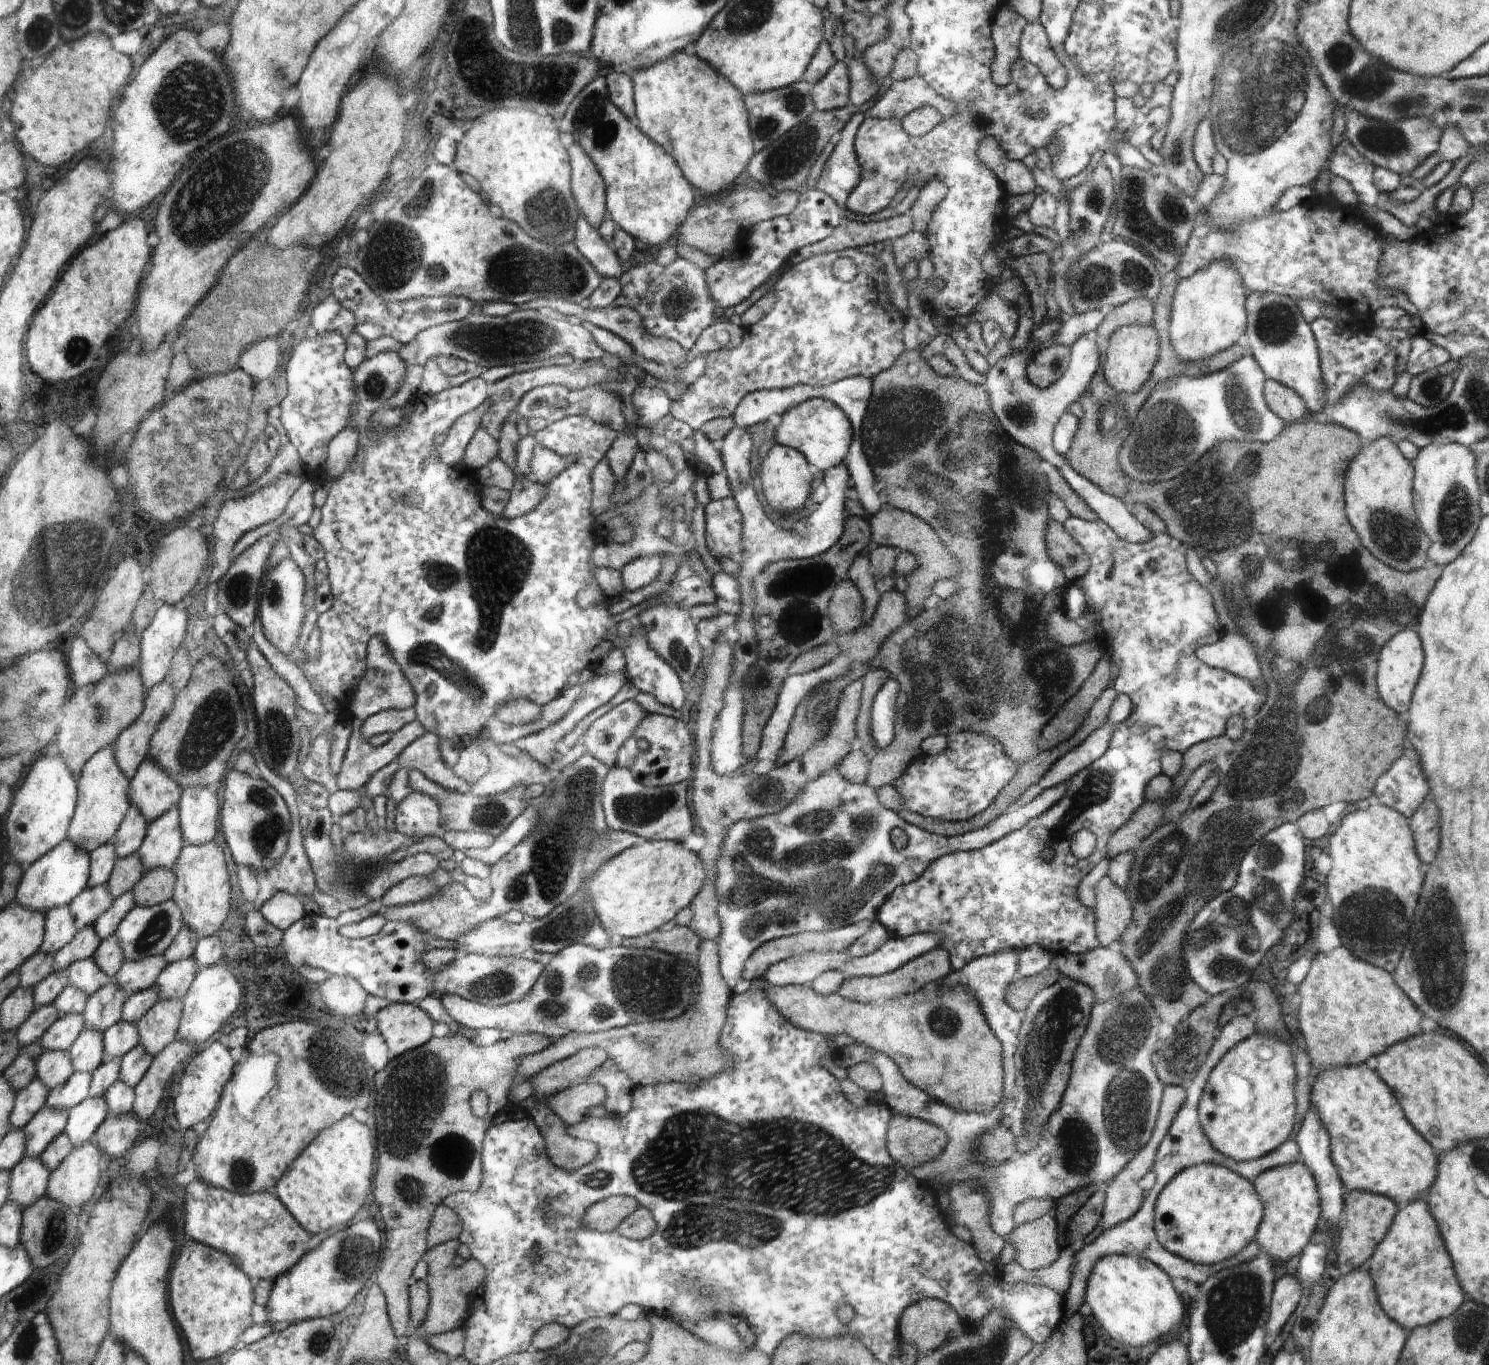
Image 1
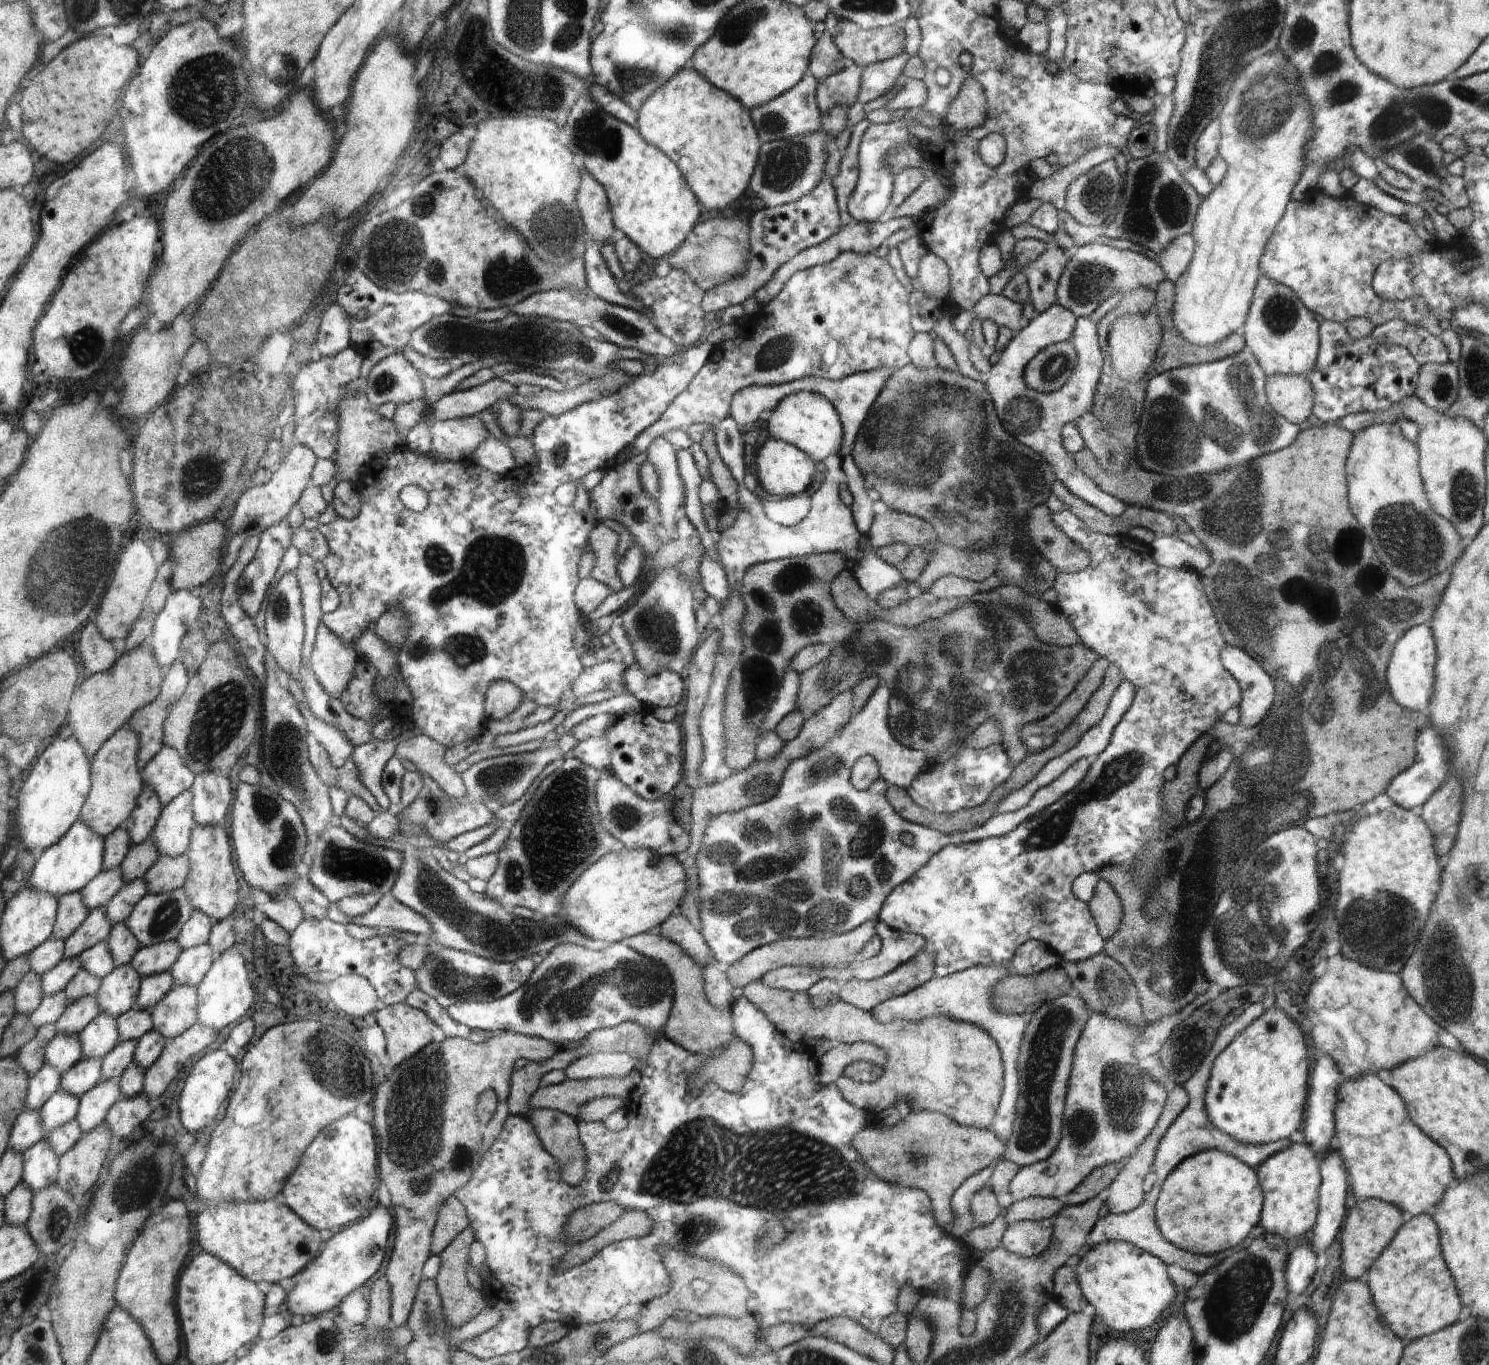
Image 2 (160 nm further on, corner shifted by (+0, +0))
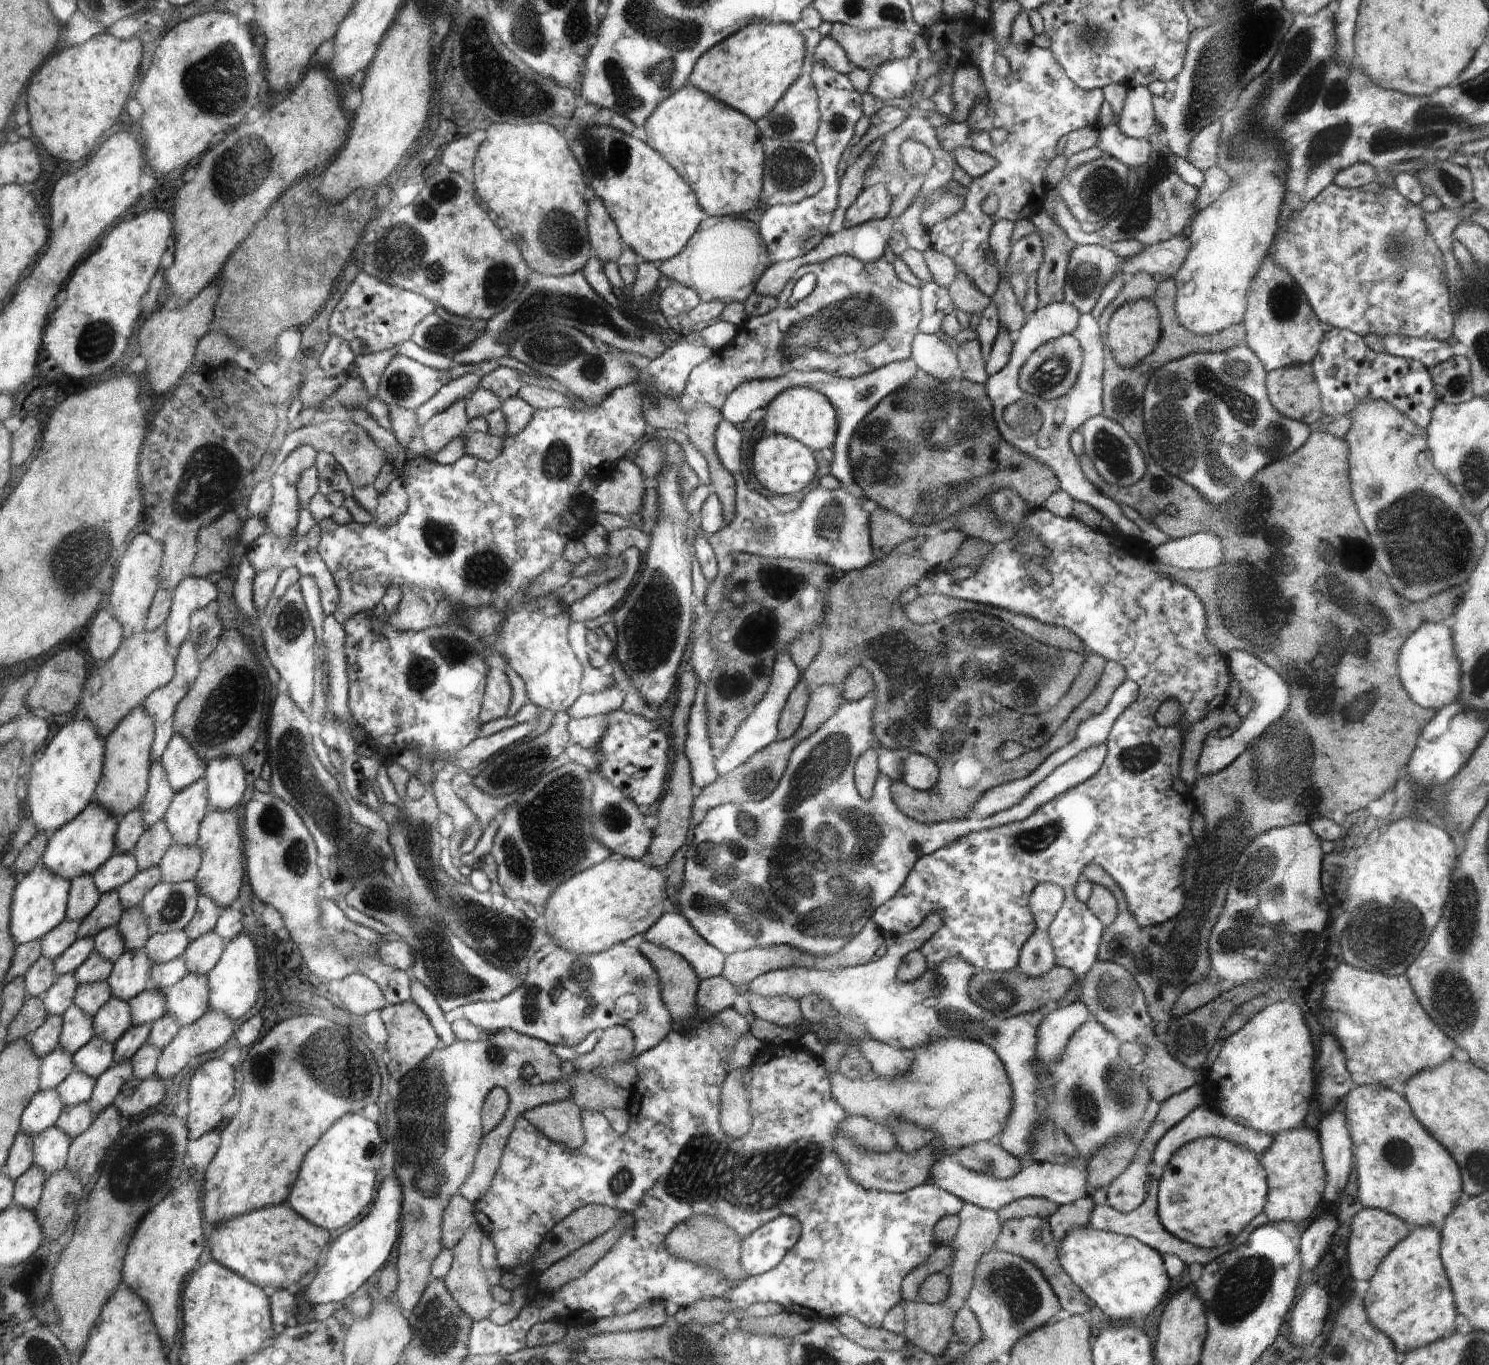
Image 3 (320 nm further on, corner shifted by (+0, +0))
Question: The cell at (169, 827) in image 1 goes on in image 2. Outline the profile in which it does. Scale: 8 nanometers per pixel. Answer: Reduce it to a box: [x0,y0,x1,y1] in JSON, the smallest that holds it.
[150,789,196,857]

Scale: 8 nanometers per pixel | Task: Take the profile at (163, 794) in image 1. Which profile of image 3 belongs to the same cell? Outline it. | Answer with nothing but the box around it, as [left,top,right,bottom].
[160,733,207,793]

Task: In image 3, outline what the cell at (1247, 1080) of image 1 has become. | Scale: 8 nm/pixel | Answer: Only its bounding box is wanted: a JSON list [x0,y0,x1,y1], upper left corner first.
[1207,1000,1318,1136]

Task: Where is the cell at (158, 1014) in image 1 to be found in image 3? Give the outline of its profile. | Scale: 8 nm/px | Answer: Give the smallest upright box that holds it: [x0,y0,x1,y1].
[166,971,209,1026]

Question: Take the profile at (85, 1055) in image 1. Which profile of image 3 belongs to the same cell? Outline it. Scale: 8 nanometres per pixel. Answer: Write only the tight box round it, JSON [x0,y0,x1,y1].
[93,997,133,1043]

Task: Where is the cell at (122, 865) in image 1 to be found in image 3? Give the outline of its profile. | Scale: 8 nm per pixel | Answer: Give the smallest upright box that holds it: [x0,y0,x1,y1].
[132,819,175,870]

